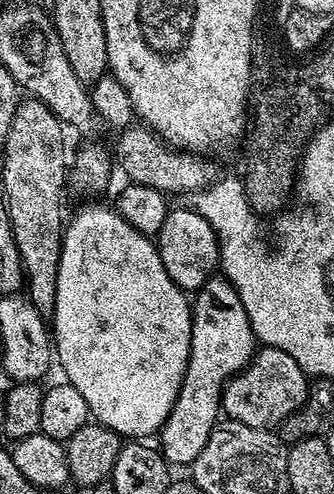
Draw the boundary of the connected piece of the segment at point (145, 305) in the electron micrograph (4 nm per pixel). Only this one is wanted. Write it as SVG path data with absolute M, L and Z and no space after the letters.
M111 205L88 206L72 223L69 221L63 227L63 246L61 262L58 264L57 302L54 315L54 354L58 359L58 366L64 369L63 377L74 388L78 388L78 392L82 392L82 396L86 396L86 404L95 421L118 432L128 440L144 440L149 437L147 434L155 435L172 414L172 405L176 402L184 373L188 367L191 335L192 307L189 295L176 286L174 280L170 280L160 259L157 243L149 235L140 234L130 224L126 224L124 217L116 213Z

